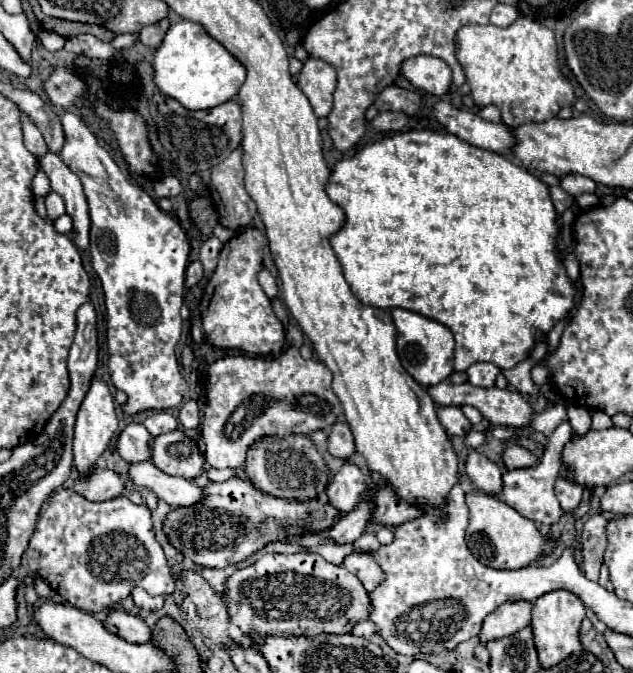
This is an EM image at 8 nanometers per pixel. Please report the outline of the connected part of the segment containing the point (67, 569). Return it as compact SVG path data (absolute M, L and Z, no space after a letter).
M69 488L55 490L49 498L47 510L43 510L39 516L37 528L31 536L31 542L25 554L33 576L43 578L69 604L85 612L101 612L111 604L123 602L135 586L145 588L153 596L171 594L175 590L171 568L153 532L149 508L145 504L141 506L133 504L127 496L107 500L107 502L89 502L87 498L79 496Z

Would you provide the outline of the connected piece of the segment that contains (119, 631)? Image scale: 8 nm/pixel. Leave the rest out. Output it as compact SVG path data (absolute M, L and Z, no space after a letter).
M113 610L109 612L105 626L117 636L125 638L127 642L135 642L135 644L151 642L151 628L145 624L141 616L135 616L123 610Z

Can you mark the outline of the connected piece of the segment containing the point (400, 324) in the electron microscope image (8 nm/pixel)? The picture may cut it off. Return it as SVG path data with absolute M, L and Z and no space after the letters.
M393 308L391 316L397 326L397 352L399 352L403 368L421 386L435 386L435 384L447 380L449 374L453 372L453 352L455 352L453 332L447 326L443 326L435 320L429 320L417 312L411 312L411 310Z

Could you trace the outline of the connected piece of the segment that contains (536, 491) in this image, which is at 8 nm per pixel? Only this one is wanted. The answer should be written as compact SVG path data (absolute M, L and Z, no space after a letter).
M561 422L555 432L549 436L547 440L547 446L545 446L545 452L541 456L541 462L537 466L531 466L531 468L517 468L517 470L507 470L503 472L503 492L499 492L499 496L495 496L497 500L505 502L507 506L515 508L521 516L529 518L529 520L535 520L539 524L545 524L545 526L551 526L555 524L563 510L559 506L559 500L553 492L553 486L555 486L555 480L559 476L559 450L563 448L563 444L571 438L571 424L569 422Z

